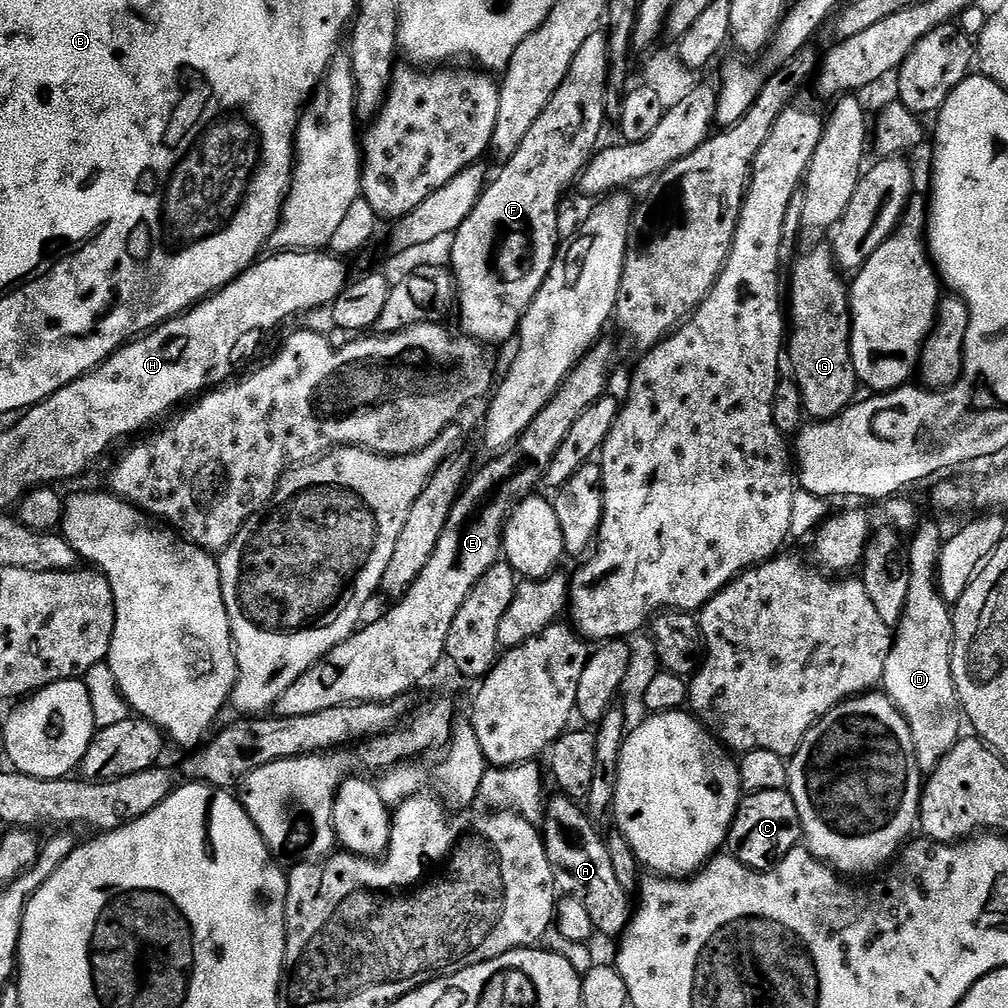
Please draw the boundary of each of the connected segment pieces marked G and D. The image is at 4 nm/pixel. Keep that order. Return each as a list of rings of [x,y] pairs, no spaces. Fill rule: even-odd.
[[[812,246],[807,249],[808,253],[797,255],[794,263],[791,265],[792,271],[792,289],[787,289],[786,304],[792,307],[792,316],[790,312],[790,335],[786,340],[786,356],[792,359],[792,372],[794,382],[800,387],[802,394],[802,402],[804,403],[804,411],[813,421],[832,420],[835,416],[839,416],[849,404],[857,399],[856,388],[858,389],[858,381],[856,379],[856,371],[852,365],[852,355],[850,354],[850,334],[852,333],[852,313],[848,306],[849,285],[846,283],[845,277],[839,268],[836,267],[836,259],[832,257],[831,247],[828,246]]]
[[[922,528],[915,533],[917,536],[913,538],[912,544],[910,540],[906,548],[910,566],[910,591],[906,594],[906,610],[894,629],[882,688],[910,726],[921,773],[931,774],[962,738],[962,709],[952,673],[952,651],[956,641],[953,609],[942,599],[940,587],[936,584],[942,535],[936,528]]]

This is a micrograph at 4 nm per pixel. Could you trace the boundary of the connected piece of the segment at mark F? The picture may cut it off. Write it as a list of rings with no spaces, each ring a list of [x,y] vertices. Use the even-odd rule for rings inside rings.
[[[592,32],[580,46],[566,78],[558,90],[554,90],[554,98],[550,98],[538,122],[534,122],[526,138],[522,138],[522,146],[518,146],[518,150],[503,161],[504,169],[496,177],[491,177],[477,204],[451,237],[450,271],[456,281],[458,316],[460,312],[465,320],[463,331],[469,337],[479,337],[479,332],[493,332],[504,340],[511,336],[513,339],[519,333],[522,318],[534,302],[542,282],[546,282],[546,274],[550,274],[552,263],[558,258],[558,245],[561,243],[560,199],[567,194],[571,184],[573,187],[579,181],[584,167],[601,143],[600,131],[606,125],[604,99],[608,86],[609,48],[608,36],[602,32]]]

